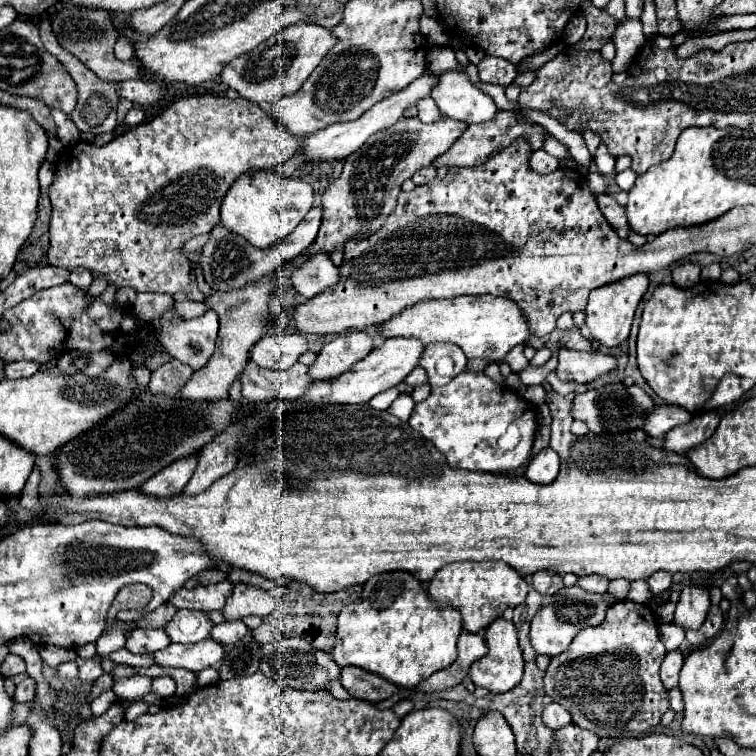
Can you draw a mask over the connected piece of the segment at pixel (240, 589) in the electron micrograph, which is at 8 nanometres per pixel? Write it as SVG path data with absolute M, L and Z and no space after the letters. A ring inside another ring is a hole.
M237 583L233 589L233 595L227 599L227 605L223 609L223 615L227 621L243 619L245 615L269 615L279 607L279 599L275 599L269 591Z

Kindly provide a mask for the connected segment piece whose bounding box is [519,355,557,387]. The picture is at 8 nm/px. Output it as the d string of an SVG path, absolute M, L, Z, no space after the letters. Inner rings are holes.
M553 355L543 367L533 367L533 365L529 365L527 369L523 369L523 371L519 373L519 381L521 381L521 385L525 385L525 387L543 383L543 381L547 379L547 373L549 373L551 369L555 369L555 367L557 367L557 359L555 359L555 355Z

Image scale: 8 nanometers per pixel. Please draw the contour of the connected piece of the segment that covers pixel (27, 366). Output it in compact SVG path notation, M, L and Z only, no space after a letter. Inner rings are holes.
M15 361L5 365L5 377L7 379L21 379L21 377L31 377L35 371L39 371L41 365L33 361Z

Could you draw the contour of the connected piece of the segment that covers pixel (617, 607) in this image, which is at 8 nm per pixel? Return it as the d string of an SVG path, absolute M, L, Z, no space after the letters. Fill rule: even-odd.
M619 601L609 611L601 625L587 627L577 633L573 643L551 663L545 671L545 693L559 705L563 705L579 727L595 731L599 737L621 737L623 731L643 733L655 727L663 713L669 709L667 689L659 679L659 665L667 649L657 635L655 615L635 601Z

